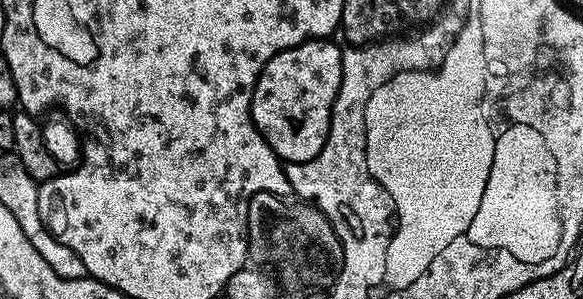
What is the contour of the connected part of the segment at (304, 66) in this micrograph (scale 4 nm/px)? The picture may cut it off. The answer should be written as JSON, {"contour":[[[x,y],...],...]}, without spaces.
{"contour":[[[328,38],[309,39],[295,45],[267,61],[263,73],[253,90],[253,120],[259,133],[271,149],[285,163],[306,163],[321,152],[329,136],[329,122],[333,116],[333,103],[337,100],[341,84],[340,46],[329,43]]]}

